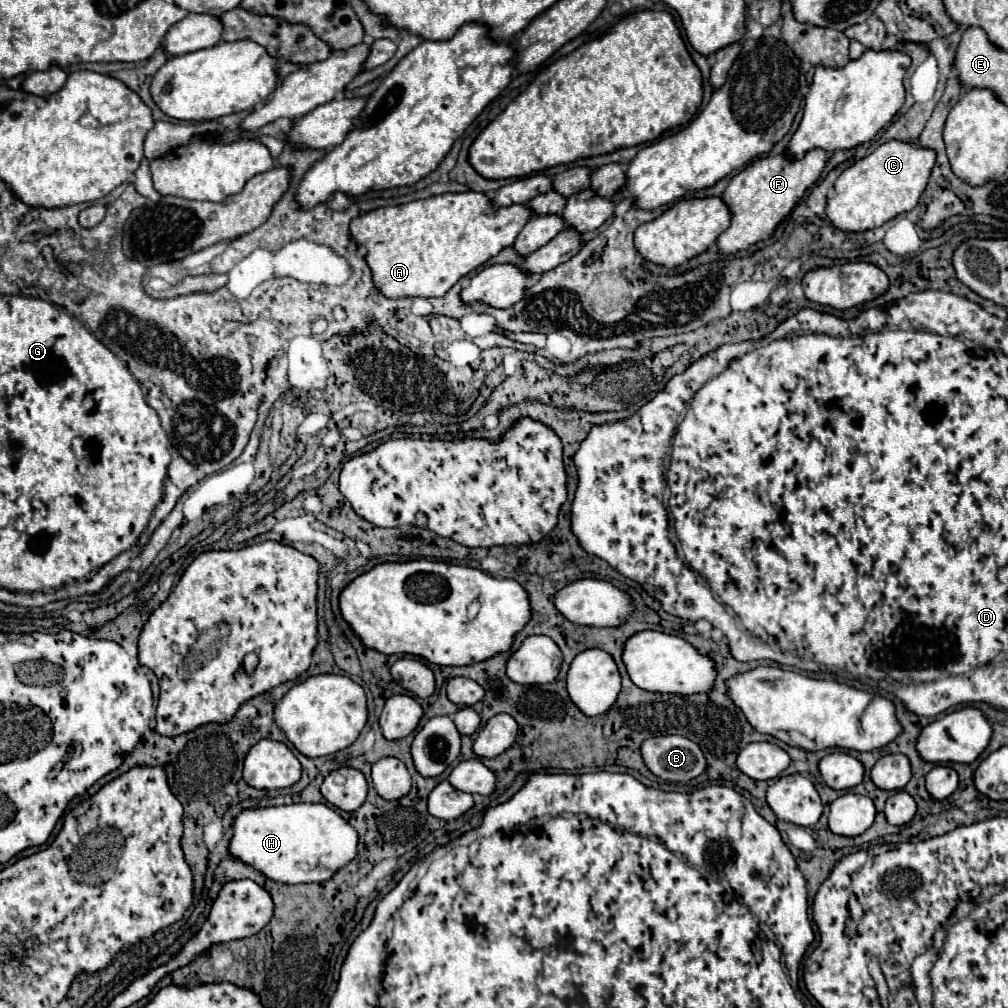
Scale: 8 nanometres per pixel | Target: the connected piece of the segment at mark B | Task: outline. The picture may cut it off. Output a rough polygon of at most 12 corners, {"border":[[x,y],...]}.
{"border":[[684,736],[644,740],[648,770],[688,782],[706,768],[698,744]]}

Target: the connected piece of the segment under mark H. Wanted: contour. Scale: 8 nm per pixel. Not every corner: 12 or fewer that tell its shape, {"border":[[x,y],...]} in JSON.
{"border":[[326,804],[242,810],[232,858],[284,884],[324,882],[356,854]]}

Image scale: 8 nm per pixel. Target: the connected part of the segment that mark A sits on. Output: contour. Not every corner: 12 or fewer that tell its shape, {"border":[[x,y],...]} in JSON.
{"border":[[468,190],[350,232],[384,296],[444,296],[532,212]]}

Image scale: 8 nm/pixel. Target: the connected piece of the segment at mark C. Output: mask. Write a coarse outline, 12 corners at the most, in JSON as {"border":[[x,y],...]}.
{"border":[[888,140],[840,174],[828,218],[844,232],[912,210],[930,148]]}

